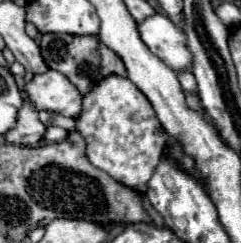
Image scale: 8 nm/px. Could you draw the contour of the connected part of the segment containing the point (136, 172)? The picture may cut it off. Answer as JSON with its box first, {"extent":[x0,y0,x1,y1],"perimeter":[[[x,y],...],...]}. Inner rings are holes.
{"extent":[77,77,167,193],"perimeter":[[[103,77],[83,97],[83,113],[77,119],[77,129],[87,141],[87,157],[97,169],[139,193],[145,191],[145,185],[161,159],[167,133],[161,129],[147,97],[127,77]]]}

